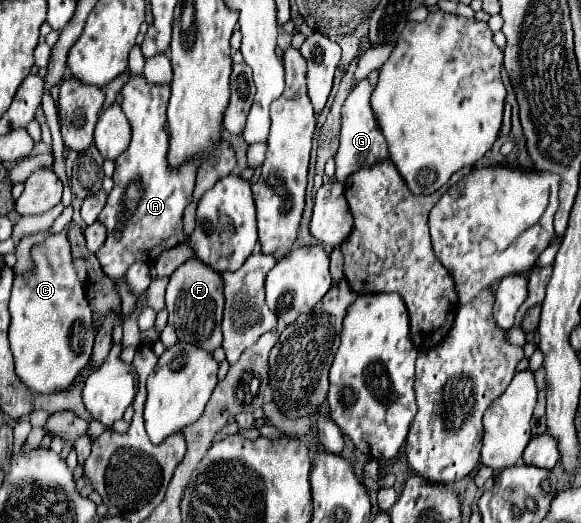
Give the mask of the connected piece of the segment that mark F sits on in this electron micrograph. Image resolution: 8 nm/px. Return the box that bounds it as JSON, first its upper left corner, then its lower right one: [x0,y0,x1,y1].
[166,257,224,351]

